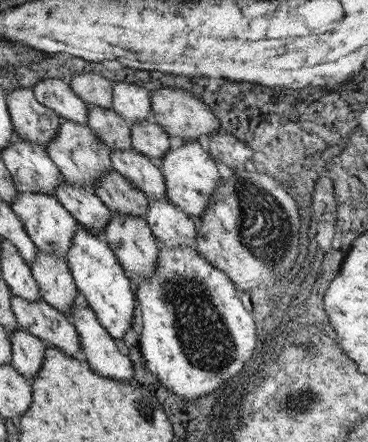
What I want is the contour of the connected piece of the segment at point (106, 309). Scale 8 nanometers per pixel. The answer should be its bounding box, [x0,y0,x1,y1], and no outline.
[66,225,134,343]

